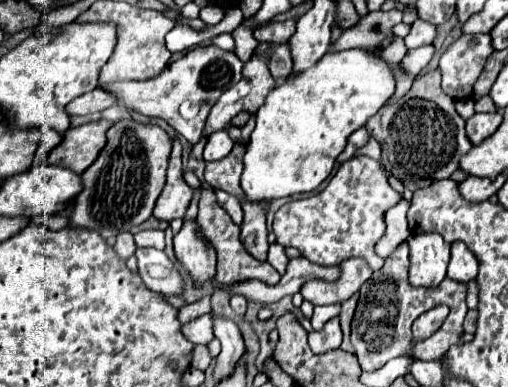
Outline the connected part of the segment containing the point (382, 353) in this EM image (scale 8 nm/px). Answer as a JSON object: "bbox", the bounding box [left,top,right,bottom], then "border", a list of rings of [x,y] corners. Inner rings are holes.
{"bbox":[352,241,468,371],"border":[[[406,241],[400,243],[392,251],[392,255],[386,257],[384,267],[374,271],[372,277],[360,289],[360,301],[352,319],[352,345],[356,349],[360,367],[364,371],[376,371],[378,367],[386,365],[390,359],[400,355],[412,355],[414,359],[424,359],[424,361],[440,359],[450,345],[460,343],[458,337],[462,333],[462,321],[468,313],[466,297],[468,297],[468,283],[454,281],[448,277],[438,287],[430,289],[412,287],[408,283],[408,243]],[[440,303],[450,307],[448,321],[444,321],[444,325],[432,335],[432,339],[426,339],[416,347],[410,347],[412,345],[410,325],[414,323],[414,319]]]}

